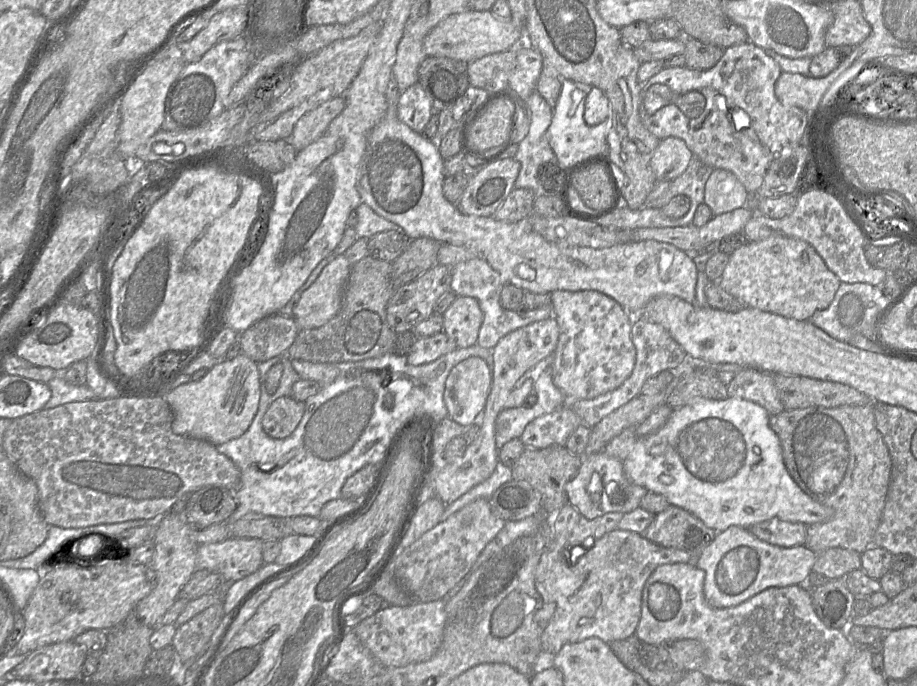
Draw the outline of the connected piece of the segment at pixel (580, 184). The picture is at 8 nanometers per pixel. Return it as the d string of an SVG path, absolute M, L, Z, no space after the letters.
M592 164L577 171L571 178L570 186L576 190L589 211L604 211L611 207L616 199L608 168L602 164Z

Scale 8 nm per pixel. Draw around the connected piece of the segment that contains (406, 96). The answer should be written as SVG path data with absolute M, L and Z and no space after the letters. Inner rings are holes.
M419 83L400 93L397 117L413 131L422 133L432 114L432 103Z

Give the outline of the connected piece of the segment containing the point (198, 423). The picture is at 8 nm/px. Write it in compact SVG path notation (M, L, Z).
M241 353L216 364L202 379L181 385L162 397L172 409L174 433L218 446L242 436L257 413L260 401L258 363Z

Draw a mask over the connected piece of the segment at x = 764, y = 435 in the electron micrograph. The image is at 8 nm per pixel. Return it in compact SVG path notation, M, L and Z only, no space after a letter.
M692 398L684 406L673 409L667 422L656 432L639 436L635 428L625 430L607 444L604 452L621 460L624 472L635 484L661 494L672 506L692 513L717 532L730 526L748 529L772 518L806 525L829 520L833 510L808 496L789 474L780 440L770 428L769 419L765 408L745 399Z

